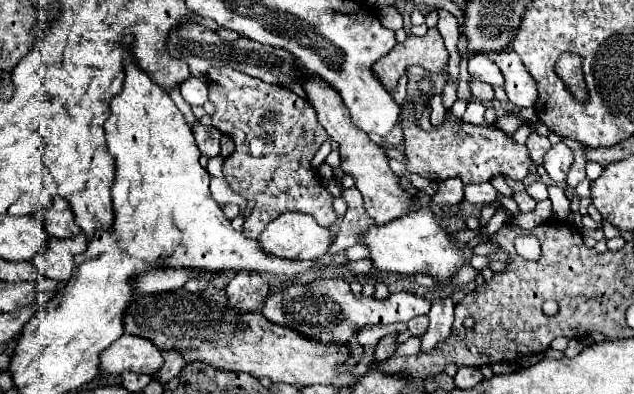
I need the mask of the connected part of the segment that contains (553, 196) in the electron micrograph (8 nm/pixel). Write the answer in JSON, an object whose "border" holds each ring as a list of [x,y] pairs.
{"border":[[[550,185],[548,192],[553,205],[553,213],[559,217],[561,221],[565,221],[571,213],[571,201],[566,197],[564,191],[555,185]]]}

